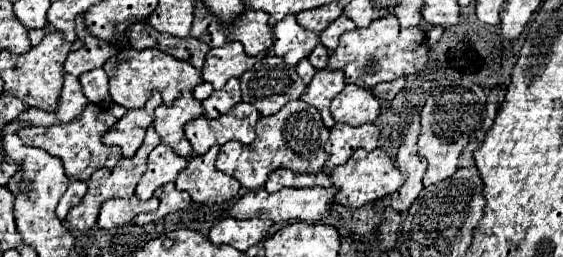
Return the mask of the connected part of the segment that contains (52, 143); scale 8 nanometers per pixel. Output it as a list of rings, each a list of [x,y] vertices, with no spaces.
[[[90,102],[82,110],[80,118],[74,118],[68,124],[26,126],[26,128],[18,130],[18,136],[20,136],[20,140],[24,144],[44,148],[52,156],[58,156],[62,160],[62,164],[66,166],[70,178],[88,180],[96,170],[100,170],[100,168],[114,168],[120,162],[120,158],[122,158],[118,146],[104,146],[104,142],[102,142],[102,134],[112,130],[112,126],[116,126],[116,122],[118,120],[104,106]]]

